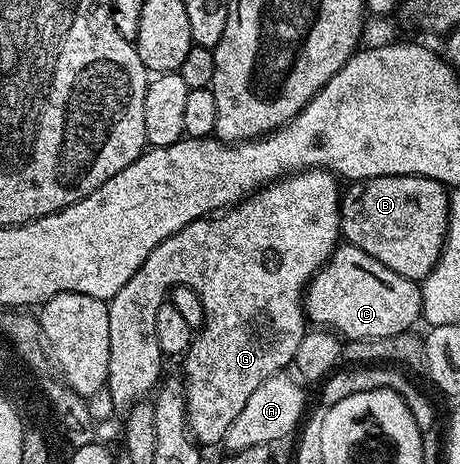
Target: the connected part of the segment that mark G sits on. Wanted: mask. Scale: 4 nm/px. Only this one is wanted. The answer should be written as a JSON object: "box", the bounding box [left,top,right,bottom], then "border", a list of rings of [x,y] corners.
{"box":[106,169,341,444],"border":[[[304,169],[277,179],[274,183],[267,184],[266,187],[259,188],[254,195],[247,196],[243,202],[226,208],[226,210],[216,214],[214,217],[198,219],[189,225],[185,225],[185,229],[173,233],[173,237],[161,241],[161,245],[157,245],[157,249],[153,249],[153,253],[149,253],[149,257],[141,265],[141,269],[137,269],[133,280],[135,291],[131,291],[132,289],[118,291],[107,303],[107,312],[109,313],[109,373],[107,374],[106,387],[109,393],[112,394],[115,411],[119,413],[126,412],[146,396],[143,395],[146,391],[151,393],[156,390],[157,384],[161,379],[159,366],[165,362],[164,356],[157,345],[157,309],[165,306],[165,300],[168,298],[172,287],[188,287],[201,297],[201,305],[205,309],[205,317],[203,318],[202,327],[198,328],[196,334],[199,336],[196,339],[194,336],[188,342],[187,350],[181,359],[181,362],[183,362],[181,375],[185,380],[185,394],[187,397],[187,426],[192,436],[200,444],[222,444],[225,433],[229,433],[229,425],[233,425],[233,421],[240,415],[241,409],[245,409],[245,401],[249,401],[249,396],[253,393],[253,389],[257,389],[257,385],[261,385],[261,381],[278,375],[284,369],[292,366],[297,353],[297,345],[301,345],[301,337],[305,334],[305,326],[303,327],[303,323],[305,324],[303,296],[306,292],[307,284],[315,278],[319,268],[330,259],[336,247],[340,246],[341,243],[341,232],[339,229],[340,202],[341,183],[332,172],[326,169]]]}

